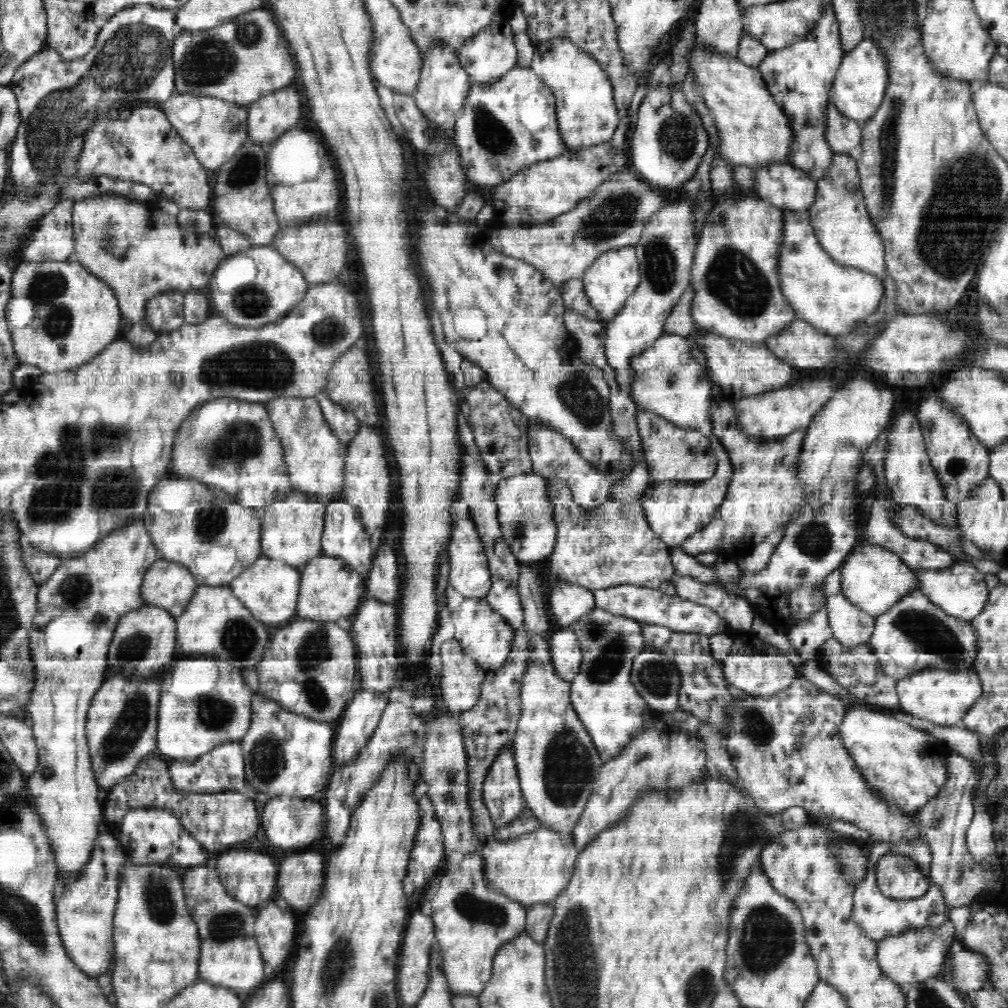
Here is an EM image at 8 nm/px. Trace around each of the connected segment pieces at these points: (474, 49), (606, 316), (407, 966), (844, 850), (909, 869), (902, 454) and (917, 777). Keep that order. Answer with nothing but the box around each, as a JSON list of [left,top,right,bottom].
[[458,21,518,85],[581,245,641,320],[397,911,435,1004],[828,832,868,887],[876,854,930,900],[884,408,957,527],[838,704,948,812]]

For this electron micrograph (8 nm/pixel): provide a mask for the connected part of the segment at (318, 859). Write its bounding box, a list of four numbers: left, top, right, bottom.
[276,852,324,915]

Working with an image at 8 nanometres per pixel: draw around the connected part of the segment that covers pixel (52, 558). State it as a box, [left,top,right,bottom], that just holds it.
[19,534,63,585]

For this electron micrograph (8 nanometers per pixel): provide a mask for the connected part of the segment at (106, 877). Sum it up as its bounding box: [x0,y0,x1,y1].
[56,833,126,974]

